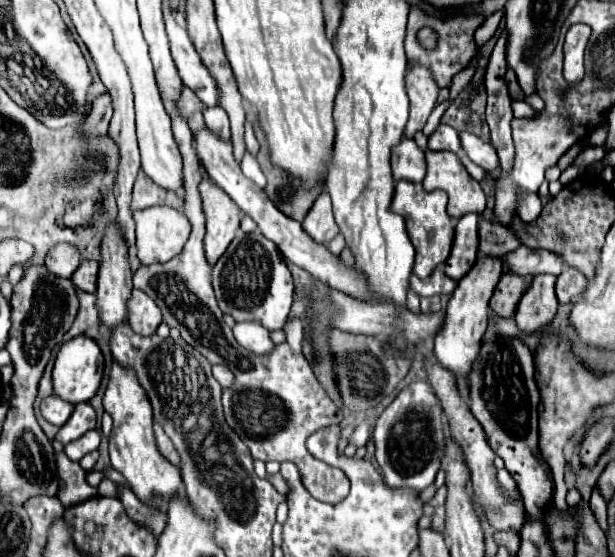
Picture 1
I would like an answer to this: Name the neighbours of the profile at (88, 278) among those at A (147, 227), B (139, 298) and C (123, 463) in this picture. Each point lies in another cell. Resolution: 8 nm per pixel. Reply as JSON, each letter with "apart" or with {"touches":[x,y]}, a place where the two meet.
{"A":"apart","B":"apart","C":"apart"}

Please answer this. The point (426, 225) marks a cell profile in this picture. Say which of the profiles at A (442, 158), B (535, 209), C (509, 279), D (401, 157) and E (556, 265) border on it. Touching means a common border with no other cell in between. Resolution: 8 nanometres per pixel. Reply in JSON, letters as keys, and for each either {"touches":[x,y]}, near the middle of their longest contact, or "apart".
{"A":{"touches":[447,198]},"B":"apart","C":"apart","D":{"touches":[408,180]},"E":"apart"}

